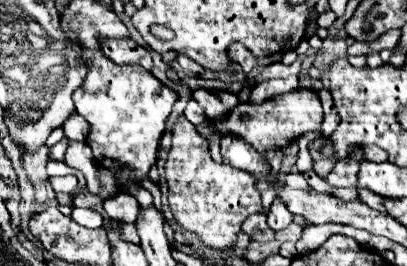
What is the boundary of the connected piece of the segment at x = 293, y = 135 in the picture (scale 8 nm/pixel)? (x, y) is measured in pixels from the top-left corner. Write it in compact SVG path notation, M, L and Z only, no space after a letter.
M299 88L289 94L273 96L273 98L265 100L263 104L253 104L253 102L237 104L225 116L211 120L211 124L213 124L215 132L219 134L219 138L223 138L223 136L243 138L247 144L251 144L265 158L265 154L271 146L283 148L283 146L295 142L297 138L301 138L305 132L319 130L321 120L323 120L323 110L321 110L321 100L319 100L317 92Z

